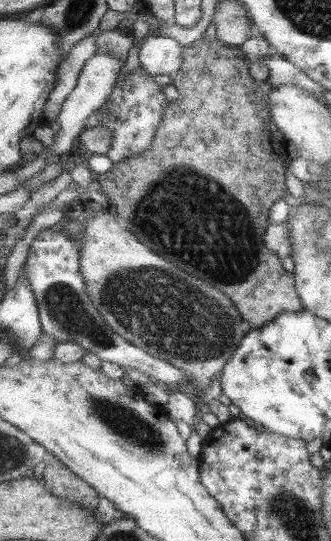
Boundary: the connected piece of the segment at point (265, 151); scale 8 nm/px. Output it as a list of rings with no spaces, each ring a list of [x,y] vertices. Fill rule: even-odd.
[[[202,38],[184,48],[184,64],[179,72],[172,76],[173,84],[179,95],[166,109],[152,144],[144,152],[130,156],[128,160],[113,163],[109,172],[96,176],[96,181],[101,186],[107,200],[112,200],[116,204],[120,218],[128,220],[126,222],[126,224],[130,224],[128,229],[133,233],[136,232],[135,235],[140,236],[139,239],[144,240],[144,244],[148,244],[150,248],[156,248],[156,252],[160,252],[160,256],[166,256],[166,250],[168,250],[168,260],[172,260],[172,264],[184,268],[186,272],[192,272],[194,276],[200,276],[200,280],[224,280],[224,282],[208,282],[208,284],[216,284],[216,288],[220,288],[220,292],[224,292],[226,296],[232,296],[230,300],[239,308],[244,320],[253,329],[260,329],[276,321],[285,312],[302,312],[306,308],[296,289],[294,273],[286,272],[282,268],[278,254],[274,250],[270,250],[264,242],[264,233],[268,228],[272,205],[287,192],[282,156],[289,154],[284,134],[278,130],[278,126],[272,119],[272,106],[269,100],[271,86],[263,84],[251,75],[250,63],[244,62],[242,51],[238,51],[239,49],[240,47],[228,45],[218,38],[212,41]]]

